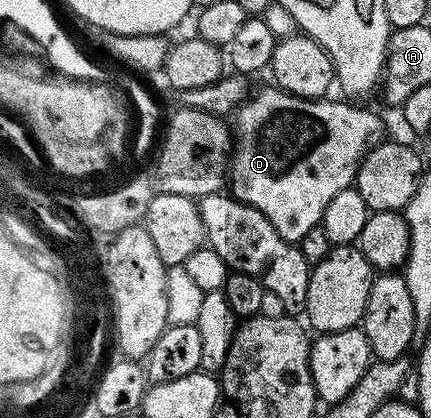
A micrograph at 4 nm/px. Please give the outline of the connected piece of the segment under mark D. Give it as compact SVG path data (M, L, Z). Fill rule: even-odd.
M275 85L264 87L256 99L249 97L236 108L230 130L234 146L230 152L231 194L250 204L278 229L288 243L299 244L312 227L321 226L326 205L342 189L353 186L360 163L379 143L385 142L383 123L375 110L351 107L348 103L331 103L331 98L303 99L290 95Z

